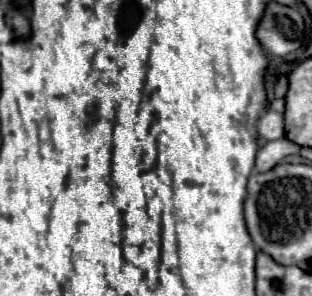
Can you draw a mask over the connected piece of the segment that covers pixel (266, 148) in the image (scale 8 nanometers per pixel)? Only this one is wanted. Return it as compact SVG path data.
M278 139L278 141L268 141L266 145L262 145L256 153L256 171L264 173L270 171L274 165L278 165L282 161L282 157L292 153L292 143L288 139Z

